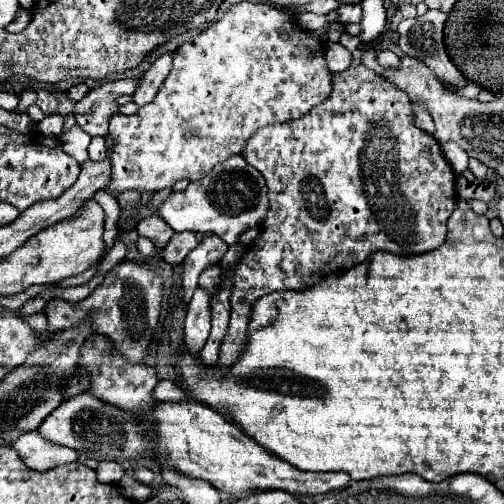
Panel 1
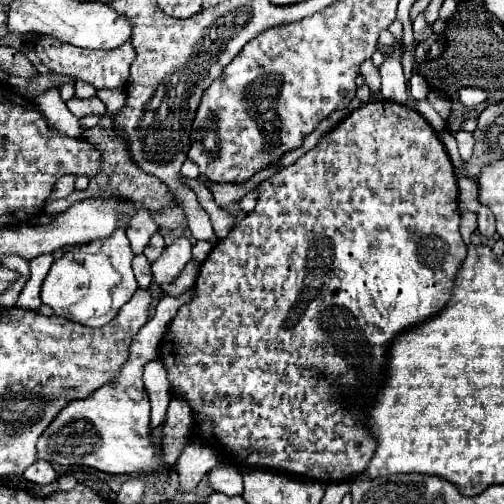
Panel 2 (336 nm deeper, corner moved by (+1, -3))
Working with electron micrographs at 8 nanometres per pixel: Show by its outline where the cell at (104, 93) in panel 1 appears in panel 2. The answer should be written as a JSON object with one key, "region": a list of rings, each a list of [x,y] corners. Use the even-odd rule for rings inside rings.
{"region":[[[74,174],[62,176],[62,178],[56,182],[56,186],[54,186],[52,194],[50,194],[50,200],[56,200],[56,198],[66,198],[66,196],[74,190],[74,180],[76,180],[76,176],[74,176]]]}

